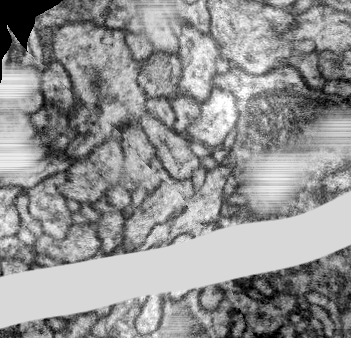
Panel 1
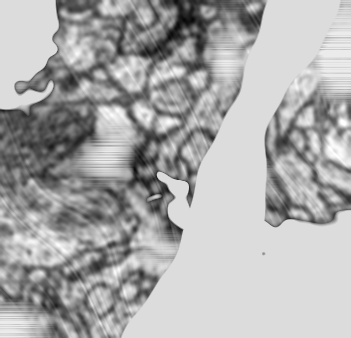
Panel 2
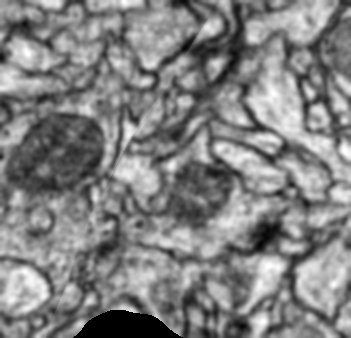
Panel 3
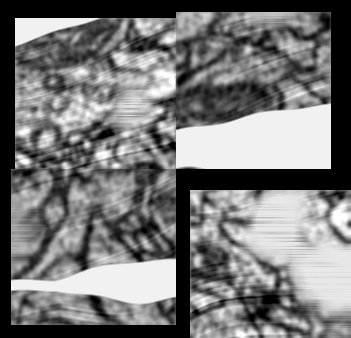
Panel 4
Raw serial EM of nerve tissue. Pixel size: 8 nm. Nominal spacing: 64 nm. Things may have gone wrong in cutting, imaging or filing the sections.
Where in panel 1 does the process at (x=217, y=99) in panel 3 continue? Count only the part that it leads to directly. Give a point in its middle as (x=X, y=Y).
(x=91, y=126)

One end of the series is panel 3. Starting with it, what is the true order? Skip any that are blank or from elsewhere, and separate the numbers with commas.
3, 4, 2, 1

